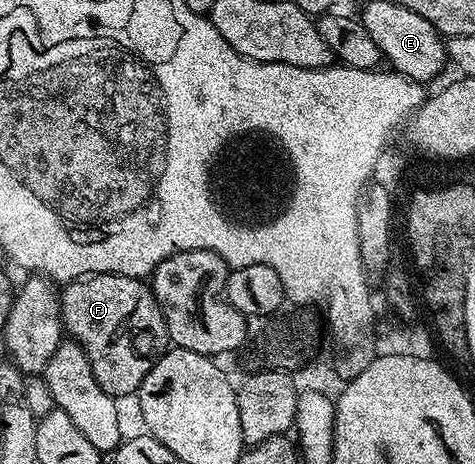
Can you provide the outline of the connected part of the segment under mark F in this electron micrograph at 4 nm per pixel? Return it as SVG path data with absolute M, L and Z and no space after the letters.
M96 273L69 282L63 289L60 300L65 332L84 347L96 383L116 399L137 394L144 375L171 344L153 288L140 277Z

